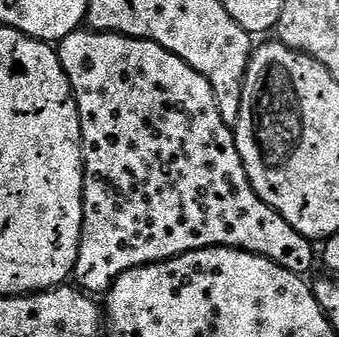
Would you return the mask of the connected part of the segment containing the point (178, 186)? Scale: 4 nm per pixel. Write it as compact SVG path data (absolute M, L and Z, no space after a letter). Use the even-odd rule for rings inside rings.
M88 27L76 29L71 35L64 37L56 46L56 50L63 71L71 83L71 91L81 120L81 158L85 161L85 190L83 191L81 242L77 262L73 268L73 277L86 294L108 294L109 288L117 282L117 277L132 269L138 269L144 265L157 265L161 261L184 253L220 245L266 257L279 263L279 267L287 267L287 271L292 273L308 274L308 269L313 265L314 242L310 238L299 235L299 231L295 231L274 209L267 203L263 203L263 199L259 199L259 195L247 179L243 159L237 150L234 130L227 123L223 123L223 115L219 115L219 107L215 103L211 83L207 83L207 79L203 79L199 71L195 71L187 63L183 63L179 55L159 47L159 43L154 41L144 41L141 37L124 37L122 33L97 33Z

